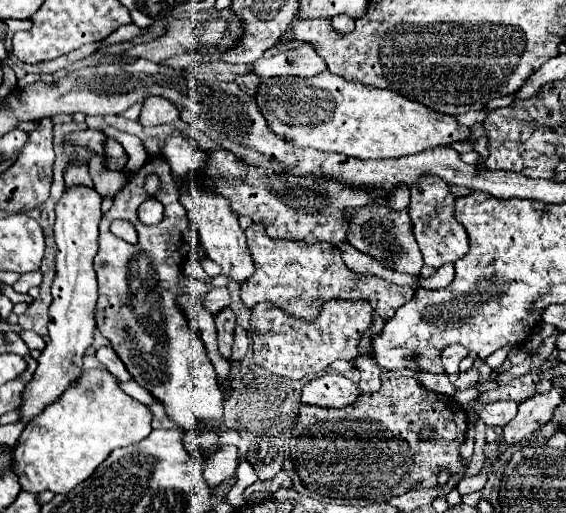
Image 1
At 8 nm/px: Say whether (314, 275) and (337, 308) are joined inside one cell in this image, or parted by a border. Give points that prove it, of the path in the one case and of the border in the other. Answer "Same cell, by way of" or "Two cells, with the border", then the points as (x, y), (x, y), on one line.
Two cells, with the border (297, 319), (313, 323), (318, 319), (322, 305), (332, 299), (366, 300), (374, 308), (375, 314)

